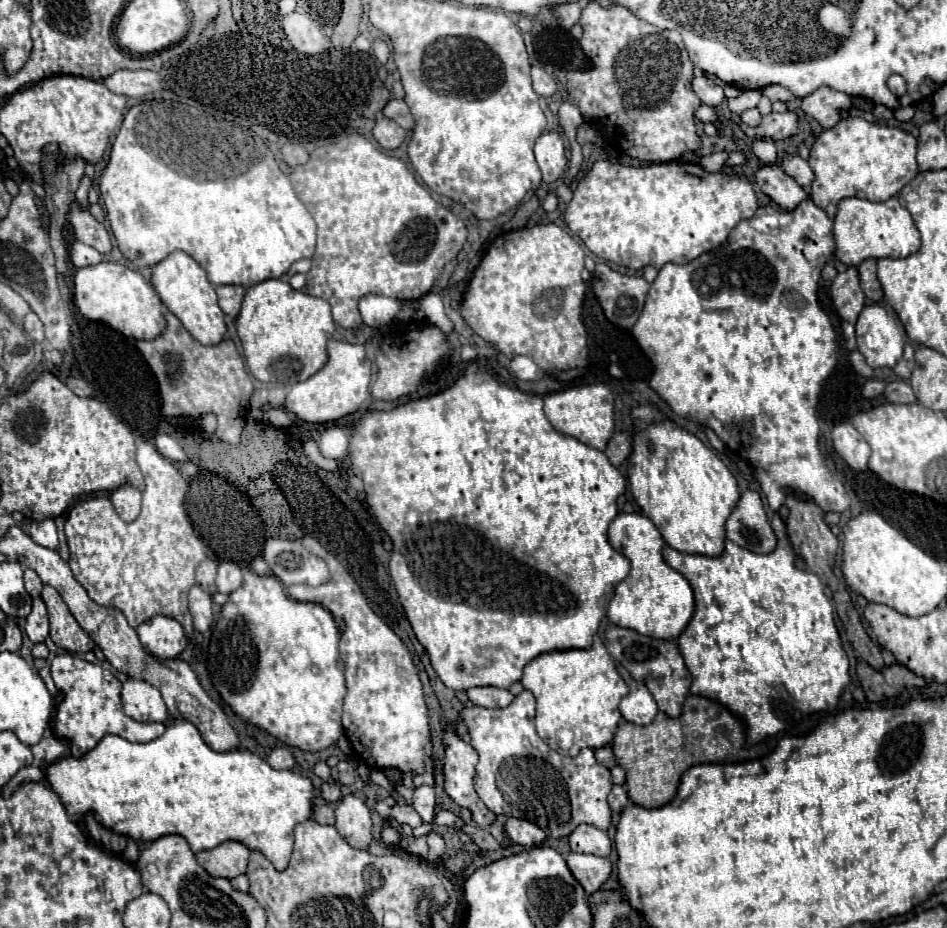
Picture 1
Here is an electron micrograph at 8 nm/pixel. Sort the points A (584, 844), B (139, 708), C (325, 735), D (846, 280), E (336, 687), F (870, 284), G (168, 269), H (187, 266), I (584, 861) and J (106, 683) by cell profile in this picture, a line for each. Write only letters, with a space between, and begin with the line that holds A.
A
B
C E
D
F
G H
I
J

